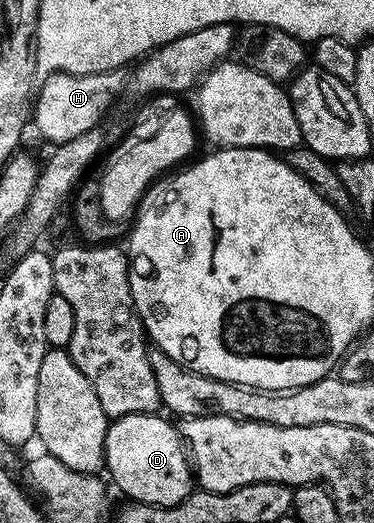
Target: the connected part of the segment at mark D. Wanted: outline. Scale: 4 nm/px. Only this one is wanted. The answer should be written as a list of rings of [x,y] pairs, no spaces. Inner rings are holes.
[[[139,413],[117,417],[109,424],[104,448],[104,464],[106,473],[112,476],[111,484],[121,489],[128,496],[127,500],[142,505],[167,507],[177,505],[187,499],[194,489],[194,473],[190,468],[190,457],[180,436],[179,428],[167,421],[167,416],[160,417],[156,413]]]

